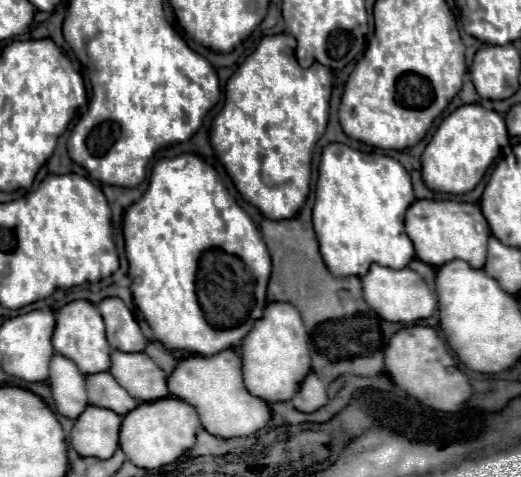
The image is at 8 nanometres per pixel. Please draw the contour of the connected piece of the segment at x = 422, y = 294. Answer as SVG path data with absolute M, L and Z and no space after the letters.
M372 264L370 272L366 276L362 276L362 288L364 288L364 300L368 302L368 306L380 318L384 318L388 322L412 324L416 320L430 318L438 306L436 294L428 288L424 278L410 268L392 270L392 268L380 266L380 264Z

